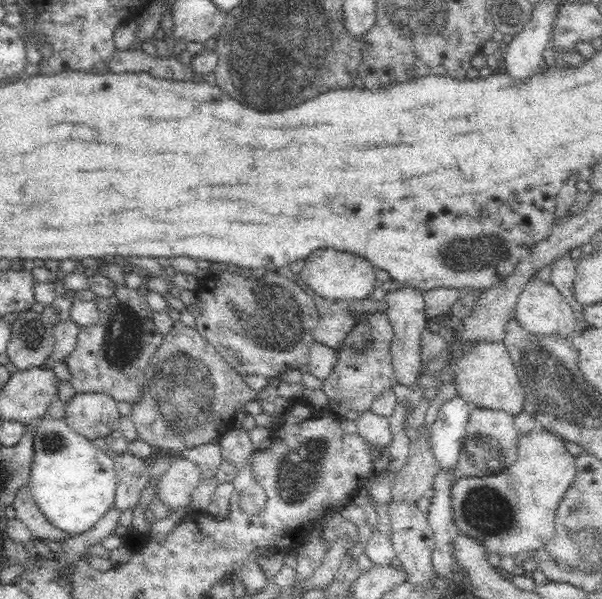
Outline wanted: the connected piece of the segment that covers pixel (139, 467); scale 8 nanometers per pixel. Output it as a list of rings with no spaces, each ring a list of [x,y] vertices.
[[[127,452],[113,460],[117,478],[113,508],[123,512],[139,502],[141,492],[150,483],[150,468],[143,459]]]

